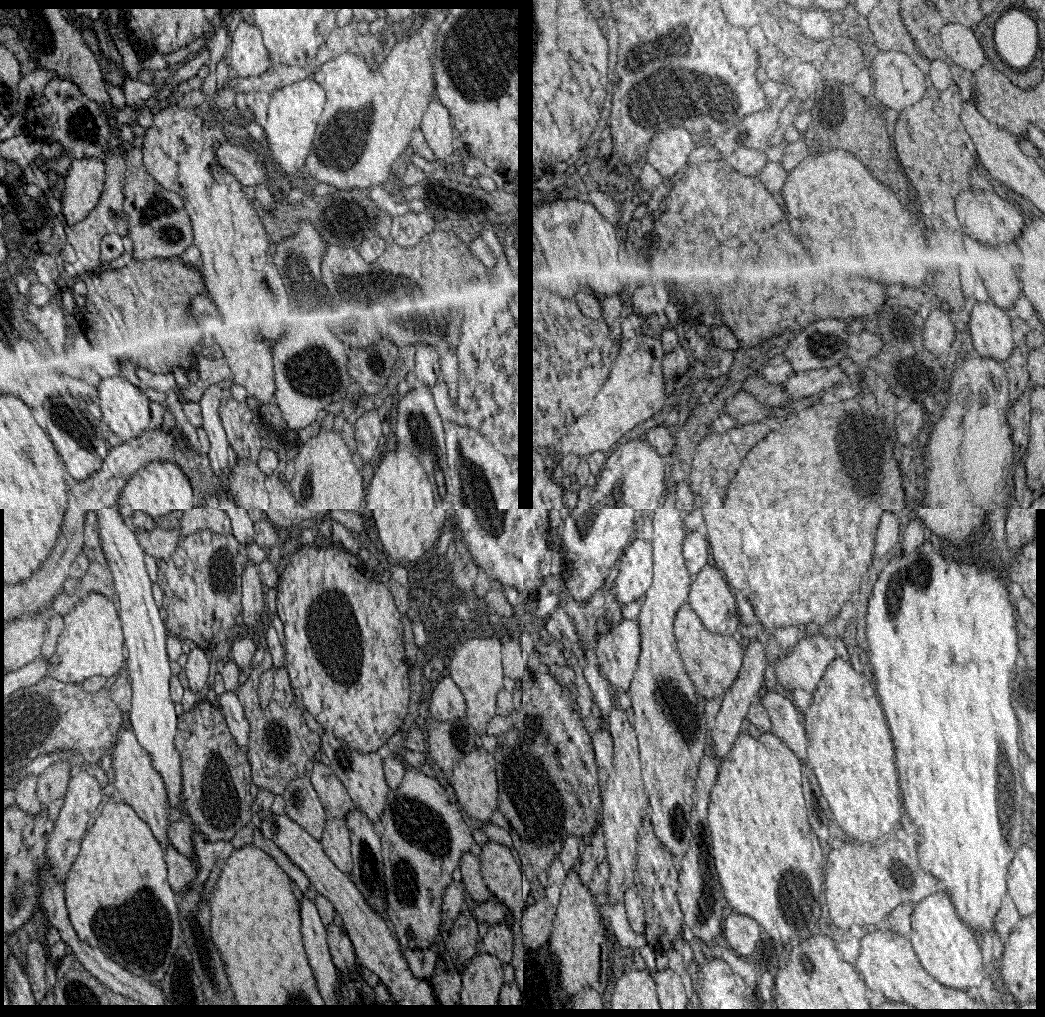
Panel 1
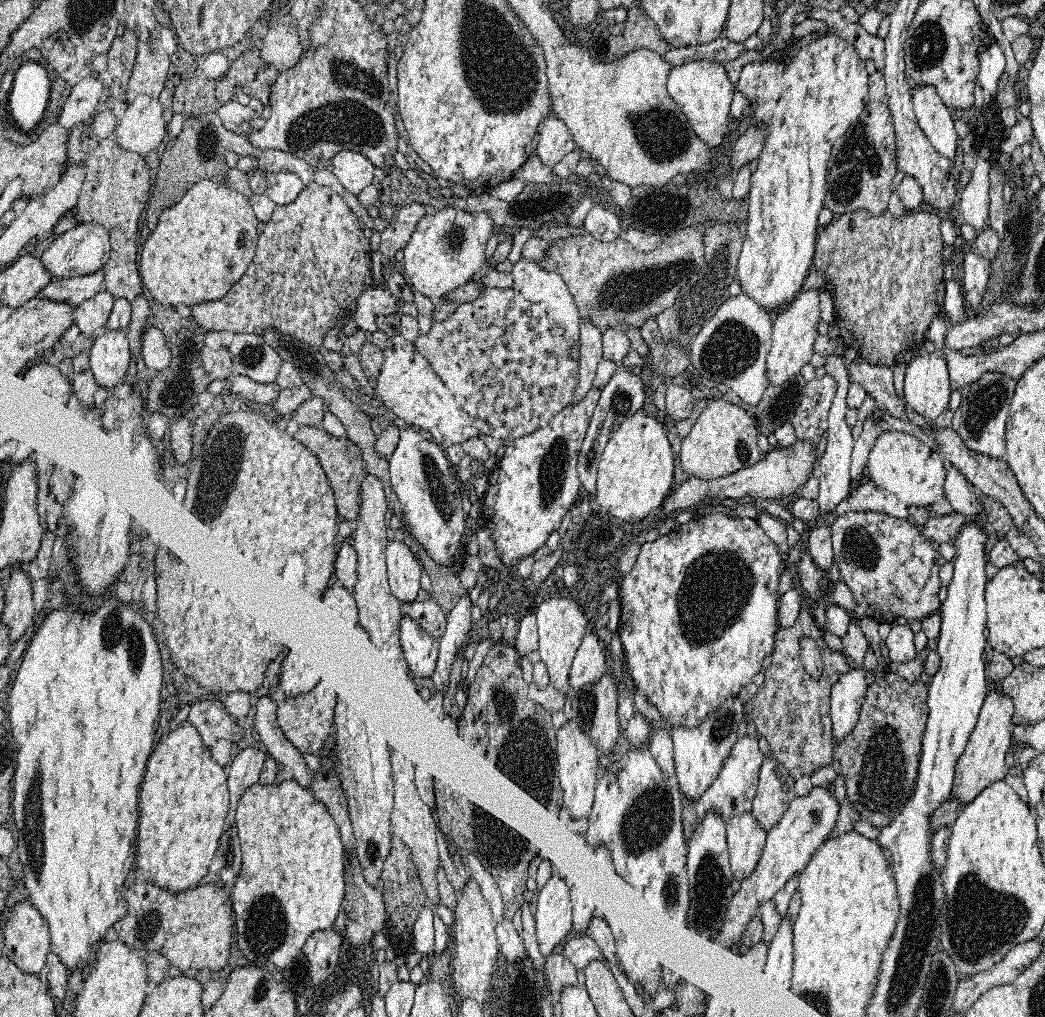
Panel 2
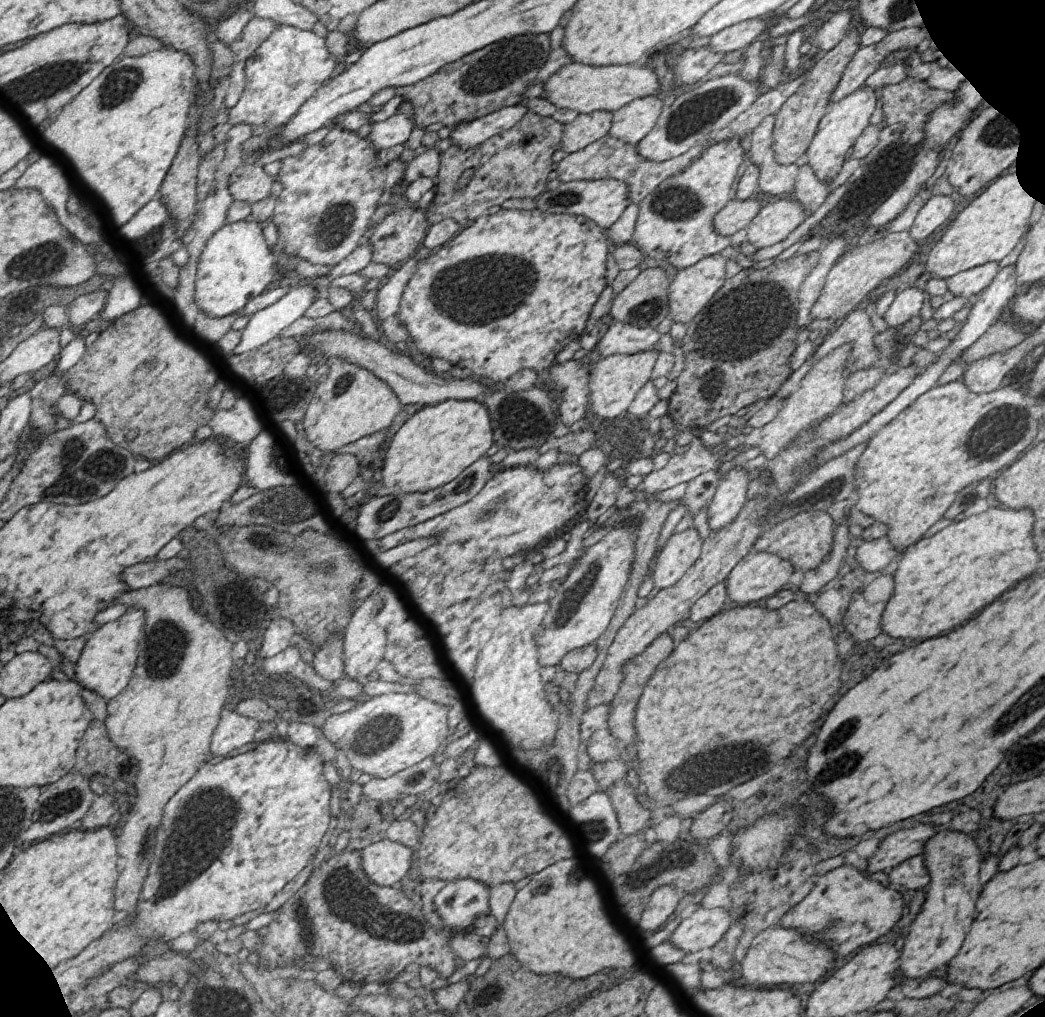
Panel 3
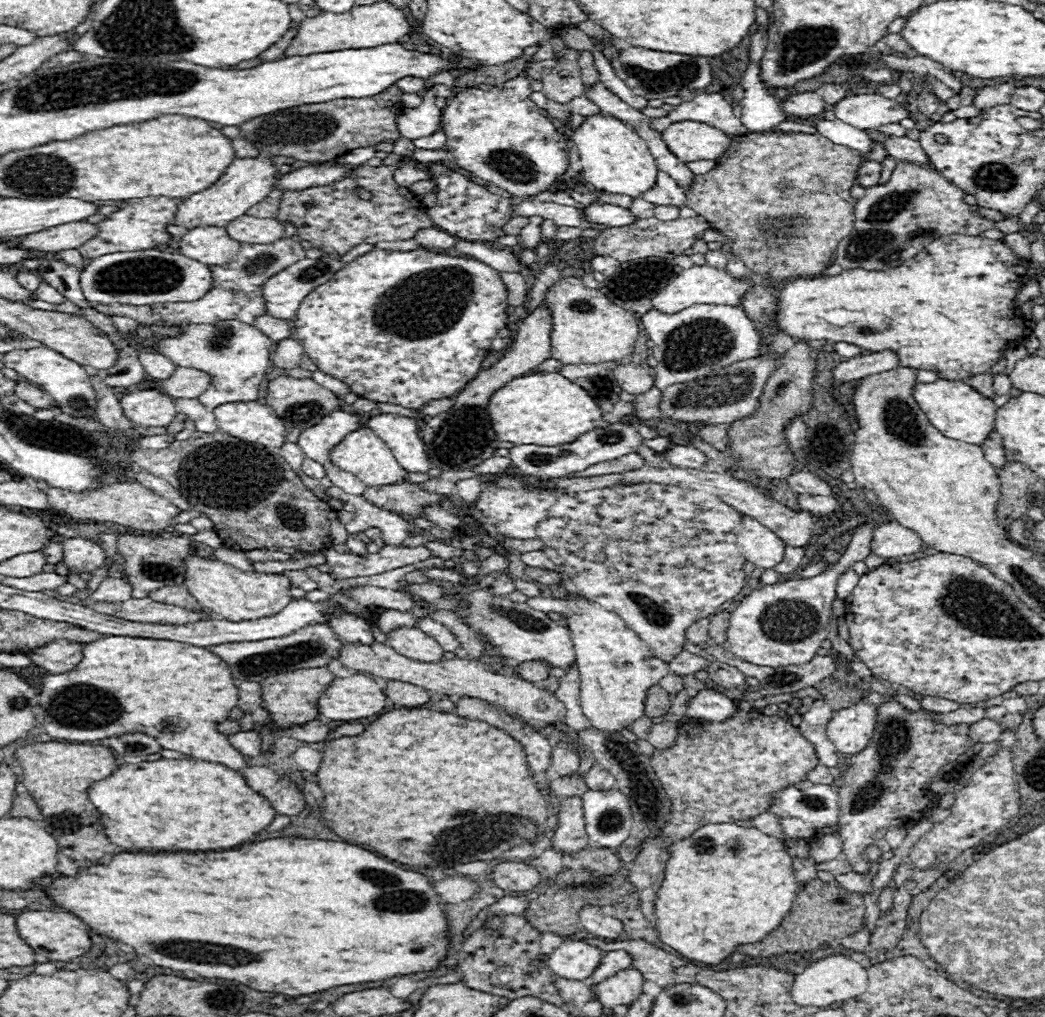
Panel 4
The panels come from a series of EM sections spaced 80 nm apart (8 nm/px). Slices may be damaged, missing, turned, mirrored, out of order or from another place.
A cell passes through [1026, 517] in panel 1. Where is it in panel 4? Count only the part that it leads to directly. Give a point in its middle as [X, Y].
[363, 1005]

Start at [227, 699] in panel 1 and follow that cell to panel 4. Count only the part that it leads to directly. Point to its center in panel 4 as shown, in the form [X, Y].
[309, 177]

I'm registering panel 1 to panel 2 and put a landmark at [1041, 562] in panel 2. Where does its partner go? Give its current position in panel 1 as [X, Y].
[69, 585]

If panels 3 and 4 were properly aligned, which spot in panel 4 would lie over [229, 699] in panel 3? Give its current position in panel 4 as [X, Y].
[883, 507]

